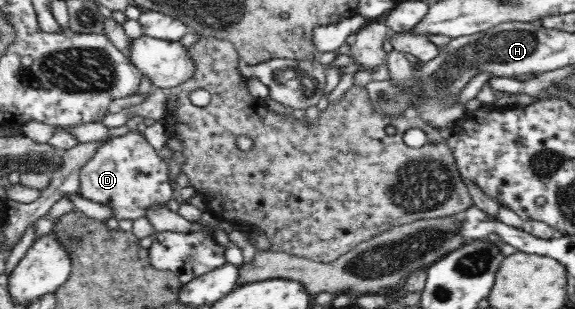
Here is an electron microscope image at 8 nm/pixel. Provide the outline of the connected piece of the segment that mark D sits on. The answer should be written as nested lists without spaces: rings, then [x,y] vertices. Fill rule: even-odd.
[[[127,132],[107,139],[80,169],[80,187],[76,192],[79,205],[82,201],[99,203],[110,209],[111,218],[118,222],[145,218],[149,211],[167,205],[172,199],[174,189],[170,185],[168,171],[167,163],[157,156],[143,134]]]

